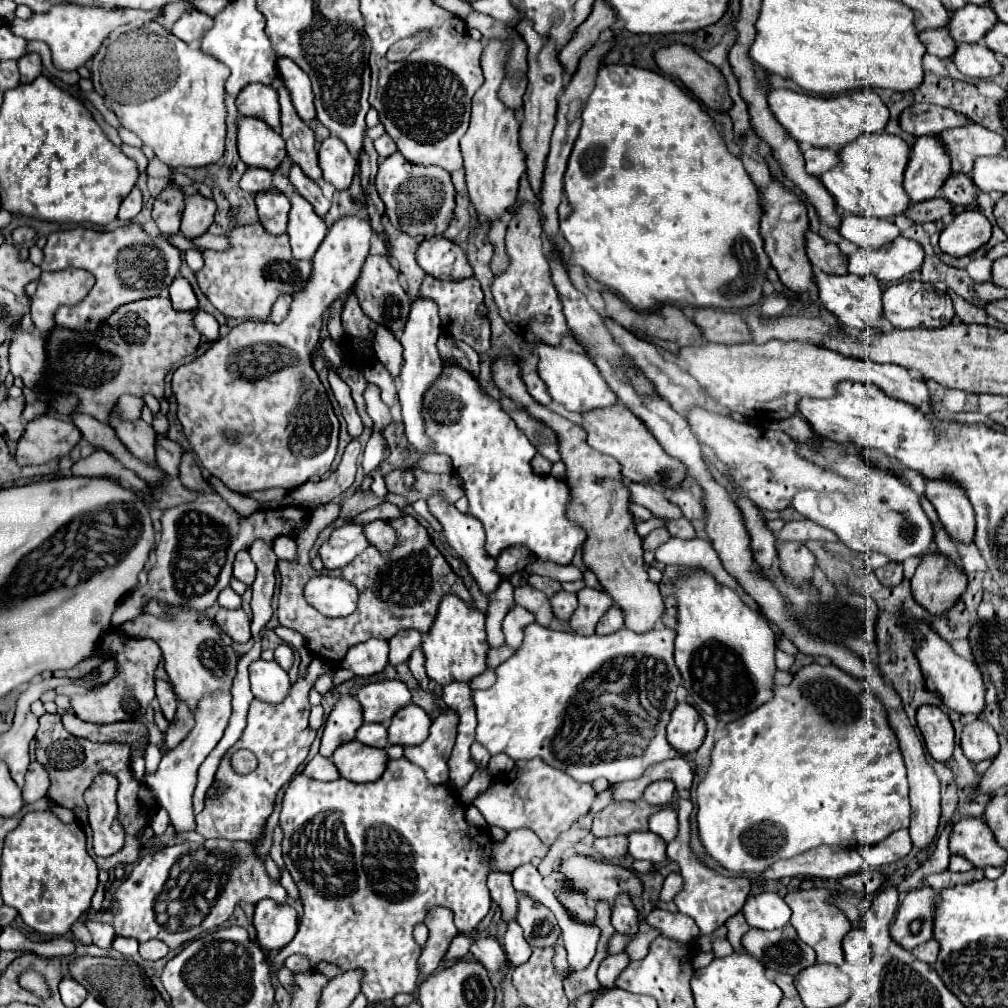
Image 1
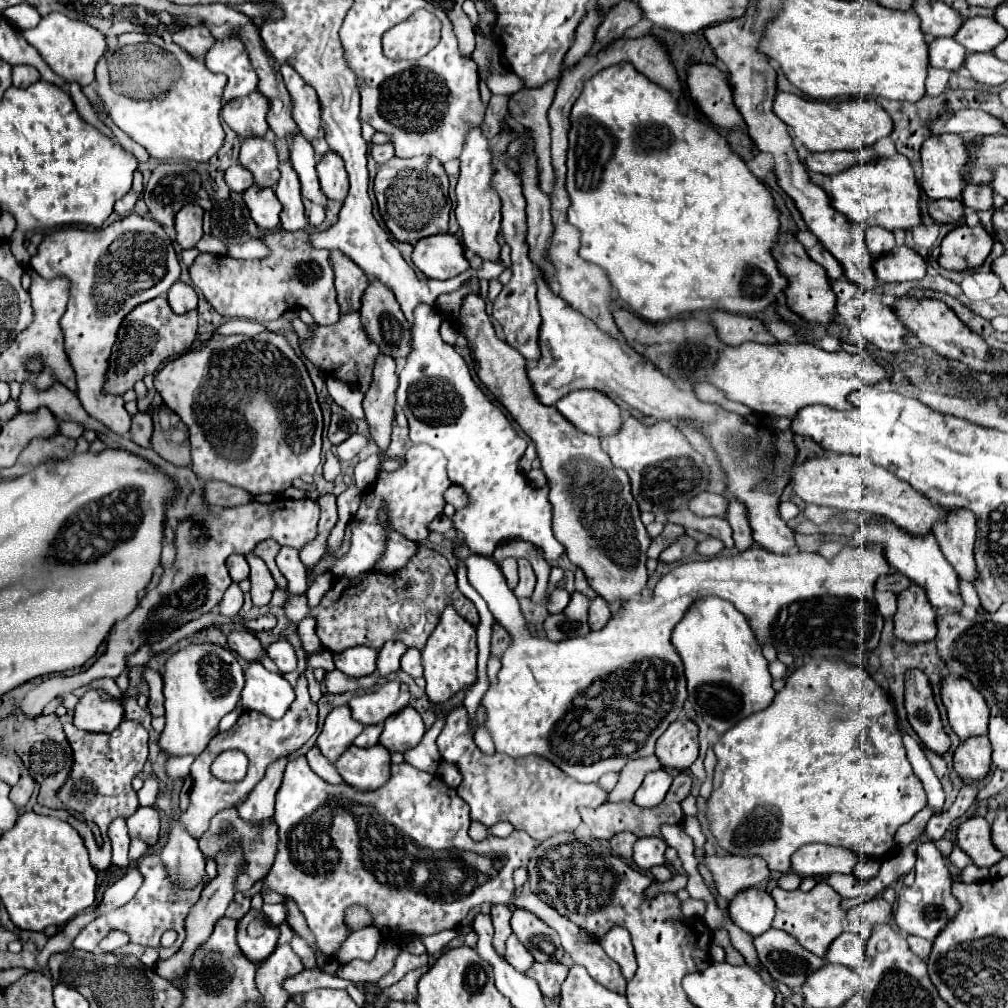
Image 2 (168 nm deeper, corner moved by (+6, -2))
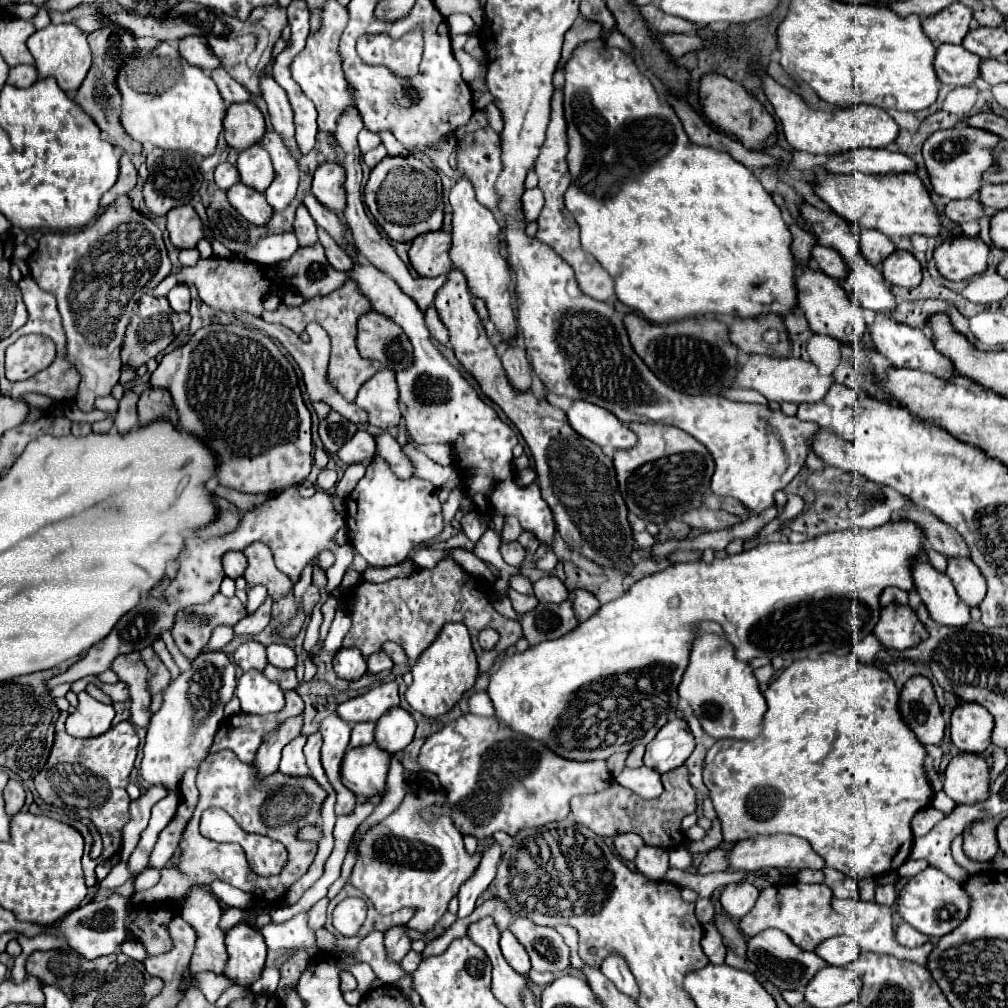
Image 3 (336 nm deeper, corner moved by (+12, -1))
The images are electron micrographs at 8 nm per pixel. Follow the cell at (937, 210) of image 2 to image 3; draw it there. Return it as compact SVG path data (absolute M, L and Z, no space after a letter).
M971 196L971 198L965 198L965 200L951 200L945 206L945 214L947 214L947 218L951 218L957 224L963 224L963 222L969 222L969 220L979 220L979 218L985 216L983 206L981 206L977 196Z

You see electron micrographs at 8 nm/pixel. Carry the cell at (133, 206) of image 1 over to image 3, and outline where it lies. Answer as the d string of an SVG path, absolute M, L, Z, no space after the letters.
M121 154L121 160L119 160L119 178L117 178L117 182L113 184L113 188L111 190L107 190L105 194L103 194L103 198L101 198L101 208L105 210L117 196L121 196L121 194L129 194L133 188L135 188L135 182L137 182L137 170L135 170L135 166L133 166L133 162L131 162L131 158L127 156L127 154Z

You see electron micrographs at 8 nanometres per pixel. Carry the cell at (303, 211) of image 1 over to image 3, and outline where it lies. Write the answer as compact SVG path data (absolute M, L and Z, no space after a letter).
M273 128L267 130L261 144L269 152L275 168L275 180L265 192L267 202L273 206L273 210L285 210L287 204L295 198L297 186L299 186L297 160L289 154L289 148L285 146L283 138Z

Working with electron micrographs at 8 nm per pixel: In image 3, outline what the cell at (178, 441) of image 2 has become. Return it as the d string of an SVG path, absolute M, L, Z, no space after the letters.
M147 388L139 396L137 414L139 414L141 426L145 426L145 424L149 424L151 420L157 420L157 418L167 418L173 424L177 424L177 412L175 412L171 394L165 388Z

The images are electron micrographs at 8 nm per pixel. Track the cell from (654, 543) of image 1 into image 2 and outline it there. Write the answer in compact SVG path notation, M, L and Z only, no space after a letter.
M667 523L665 529L663 529L655 539L651 539L651 545L649 545L649 549L647 549L647 557L649 557L649 559L659 559L659 553L661 553L663 549L667 549L681 533L685 533L685 529L683 529L681 525Z

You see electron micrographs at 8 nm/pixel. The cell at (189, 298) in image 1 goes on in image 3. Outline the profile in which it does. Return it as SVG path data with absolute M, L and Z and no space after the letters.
M179 284L175 288L169 290L167 300L171 302L171 308L175 312L189 312L189 304L191 304L191 296L189 296L189 288L185 284Z

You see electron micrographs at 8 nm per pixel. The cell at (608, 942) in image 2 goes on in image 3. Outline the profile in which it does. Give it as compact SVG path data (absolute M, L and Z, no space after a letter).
M611 954L611 956L605 958L605 962L603 962L603 966L601 966L601 972L617 986L619 992L623 992L623 994L627 994L629 998L637 1000L637 994L639 994L637 982L635 982L629 966L627 966L617 954Z

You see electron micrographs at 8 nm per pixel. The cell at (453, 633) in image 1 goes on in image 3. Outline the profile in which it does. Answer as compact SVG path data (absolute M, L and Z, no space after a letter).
M447 624L439 638L411 666L411 674L413 684L405 692L409 706L427 718L449 712L461 700L461 696L475 686L477 680L477 660L465 624Z

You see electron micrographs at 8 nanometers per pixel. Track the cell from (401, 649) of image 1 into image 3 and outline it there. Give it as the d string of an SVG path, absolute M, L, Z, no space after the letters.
M379 650L379 652L375 652L375 654L371 654L367 658L367 666L369 666L371 674L377 674L377 672L393 668L393 662L391 662L391 658L383 650Z

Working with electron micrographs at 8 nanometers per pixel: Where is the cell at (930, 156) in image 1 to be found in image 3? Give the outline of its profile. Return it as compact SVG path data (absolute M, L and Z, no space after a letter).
M965 122L957 124L955 128L939 130L935 132L925 144L923 144L923 158L925 166L933 184L933 190L949 200L961 200L969 198L979 192L981 188L981 176L985 170L993 166L993 148L1001 142L1001 138L989 130L973 128Z

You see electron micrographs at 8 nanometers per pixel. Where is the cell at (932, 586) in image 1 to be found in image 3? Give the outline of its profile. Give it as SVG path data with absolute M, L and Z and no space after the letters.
M897 604L883 608L873 634L885 648L893 648L893 650L913 648L923 638L927 638L925 626L917 620L917 614L907 610L897 612Z

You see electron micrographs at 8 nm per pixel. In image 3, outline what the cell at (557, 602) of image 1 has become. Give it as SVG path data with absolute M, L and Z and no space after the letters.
M545 576L533 584L535 588L535 598L539 602L563 602L569 598L569 590L557 576Z

